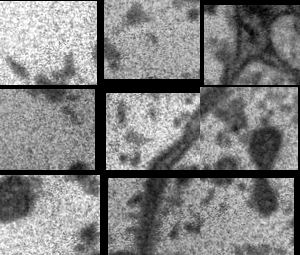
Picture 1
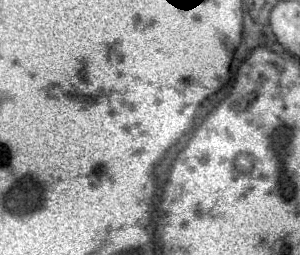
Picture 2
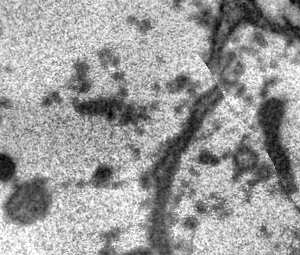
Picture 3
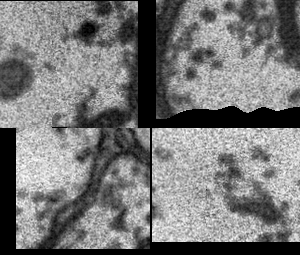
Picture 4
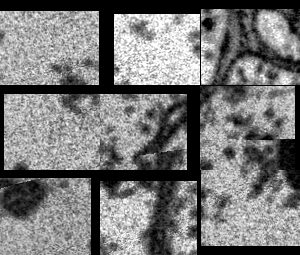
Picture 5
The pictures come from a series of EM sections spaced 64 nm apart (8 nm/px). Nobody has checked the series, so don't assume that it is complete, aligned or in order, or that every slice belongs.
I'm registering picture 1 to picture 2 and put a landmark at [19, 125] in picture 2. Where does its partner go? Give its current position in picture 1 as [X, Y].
[1, 123]

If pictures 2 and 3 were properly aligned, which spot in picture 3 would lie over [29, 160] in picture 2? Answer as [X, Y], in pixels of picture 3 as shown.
[31, 168]

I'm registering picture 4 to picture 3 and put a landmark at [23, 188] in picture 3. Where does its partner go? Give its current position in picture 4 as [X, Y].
[8, 66]

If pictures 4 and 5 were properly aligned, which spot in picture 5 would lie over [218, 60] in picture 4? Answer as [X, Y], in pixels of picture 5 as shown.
[225, 199]

